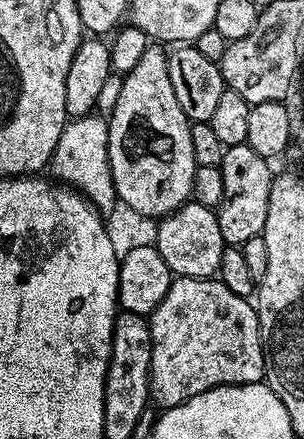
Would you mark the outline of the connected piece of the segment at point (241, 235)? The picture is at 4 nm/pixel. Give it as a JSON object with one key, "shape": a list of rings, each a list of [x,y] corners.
{"shape":[[[247,142],[224,150],[222,169],[225,177],[225,198],[217,208],[224,244],[241,245],[263,234],[265,217],[269,213],[269,193],[273,178],[271,167],[268,160],[253,153]]]}

